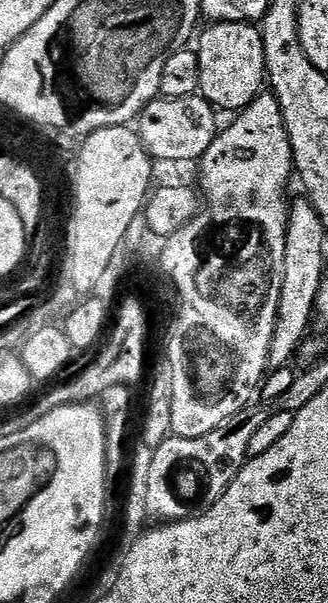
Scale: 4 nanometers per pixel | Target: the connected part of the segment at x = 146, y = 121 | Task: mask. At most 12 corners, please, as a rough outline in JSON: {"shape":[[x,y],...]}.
{"shape":[[159,96],[136,119],[151,159],[198,162],[218,135],[210,101]]}

